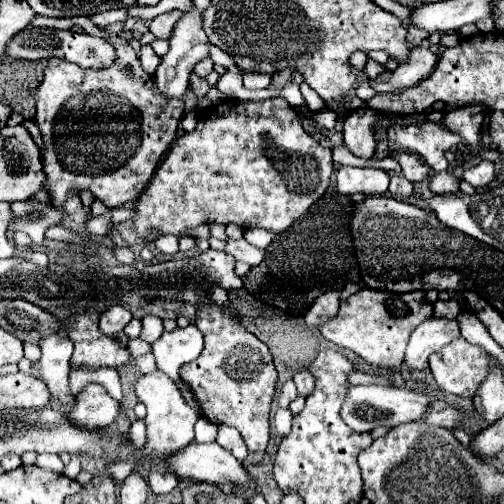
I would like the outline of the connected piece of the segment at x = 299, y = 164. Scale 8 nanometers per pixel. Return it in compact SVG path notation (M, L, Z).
M274 96L260 102L222 100L200 116L194 132L174 140L150 184L138 196L130 222L136 234L146 242L164 234L180 238L200 224L238 224L244 230L260 226L284 232L326 192L332 168L332 152L320 146L302 128L300 114L292 110L284 98Z

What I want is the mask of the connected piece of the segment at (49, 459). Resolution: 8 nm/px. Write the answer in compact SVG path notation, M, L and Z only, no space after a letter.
M40 454L36 458L36 466L50 470L50 472L58 472L58 474L62 474L62 468L64 468L60 456L52 456L52 454Z

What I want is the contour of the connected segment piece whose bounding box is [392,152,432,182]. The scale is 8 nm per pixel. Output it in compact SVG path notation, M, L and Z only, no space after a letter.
M394 152L392 158L398 160L398 164L400 164L400 168L402 168L402 174L404 174L410 182L420 182L420 180L424 180L424 176L428 176L430 170L432 170L432 168L426 166L418 156L408 154L408 152L400 152L398 156L396 156L396 152Z

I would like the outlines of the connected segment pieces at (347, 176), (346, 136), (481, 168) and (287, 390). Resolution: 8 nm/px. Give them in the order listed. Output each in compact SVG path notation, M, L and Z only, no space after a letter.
M338 166L334 170L338 184L336 190L340 194L384 194L388 190L388 174L376 168L356 168L356 166Z
M364 107L346 116L343 123L343 140L354 156L362 156L362 158L374 156L376 140L374 140L373 129L381 115L380 112Z
M482 160L478 166L464 170L462 176L466 182L470 182L474 188L484 188L494 180L494 164L488 160Z
M290 380L290 382L288 382L288 384L284 384L284 386L282 386L282 390L280 390L280 396L278 396L278 406L280 406L280 408L288 408L288 404L290 404L296 396L298 396L296 386L294 386L294 382Z

